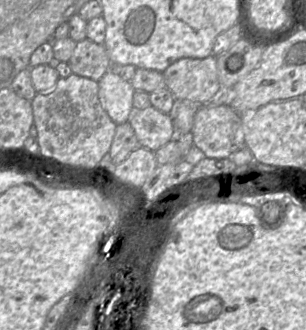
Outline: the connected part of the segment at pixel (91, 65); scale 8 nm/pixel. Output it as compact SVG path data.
M89 38L77 42L68 64L72 73L97 82L112 66L105 46Z

